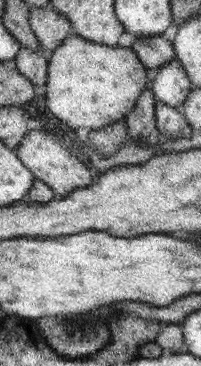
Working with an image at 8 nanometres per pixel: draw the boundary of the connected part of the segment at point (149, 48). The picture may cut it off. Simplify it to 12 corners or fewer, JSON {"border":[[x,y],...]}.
{"border":[[130,38],[131,51],[149,69],[175,59],[169,40]]}

